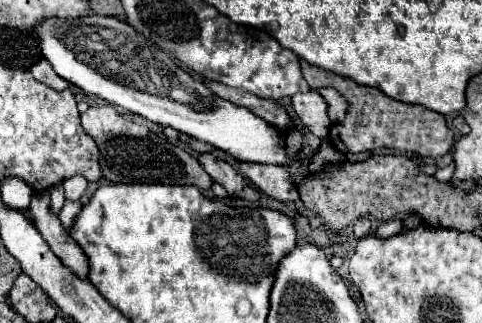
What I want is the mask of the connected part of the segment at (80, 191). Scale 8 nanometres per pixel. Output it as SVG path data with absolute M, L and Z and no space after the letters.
M70 177L68 181L62 183L64 185L64 191L66 191L66 199L68 201L80 201L80 197L84 195L84 189L88 185L88 181L84 177Z

